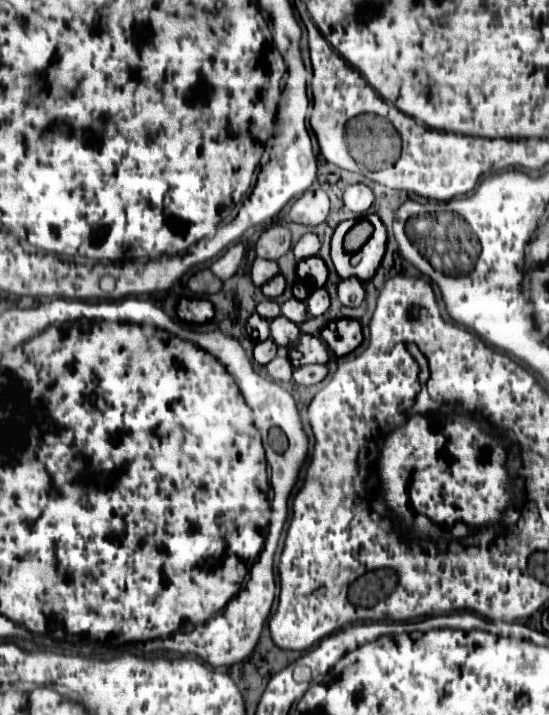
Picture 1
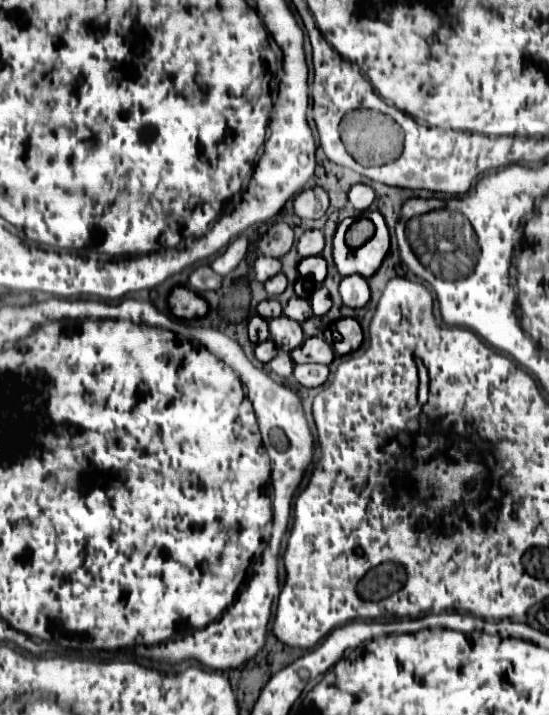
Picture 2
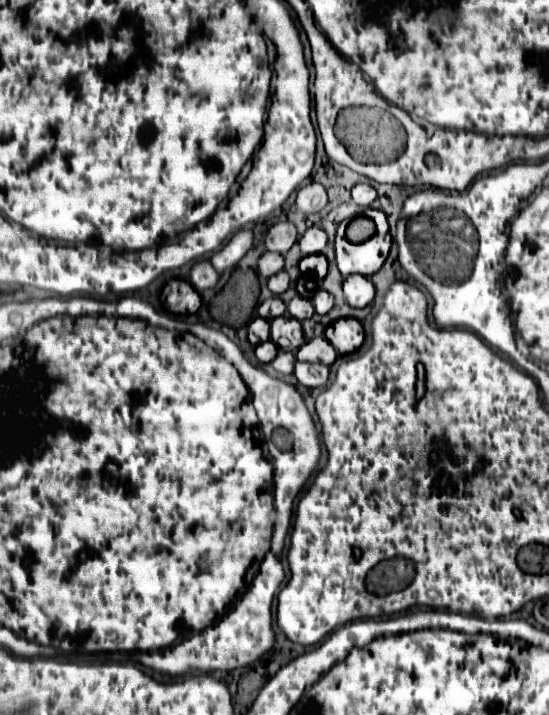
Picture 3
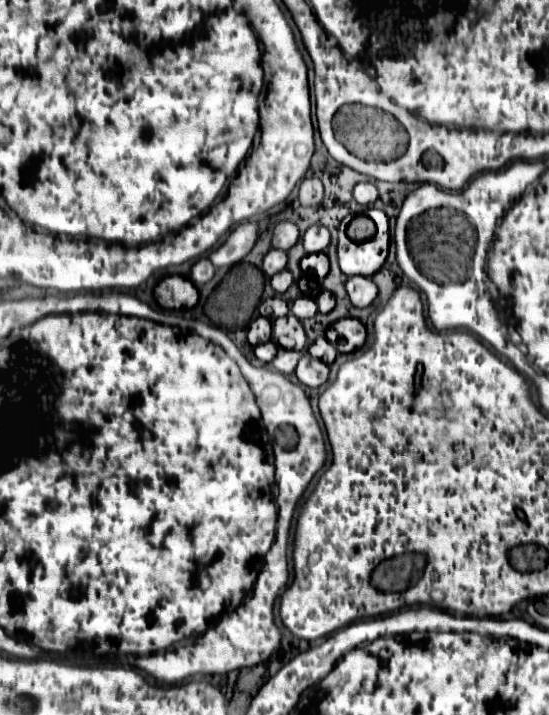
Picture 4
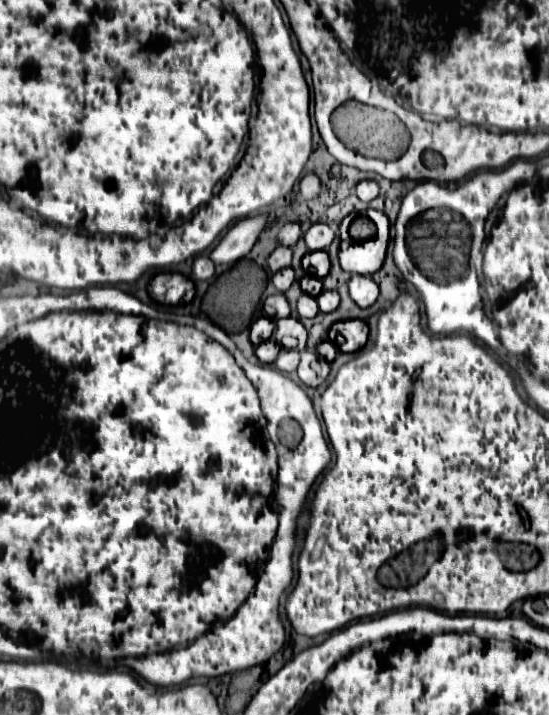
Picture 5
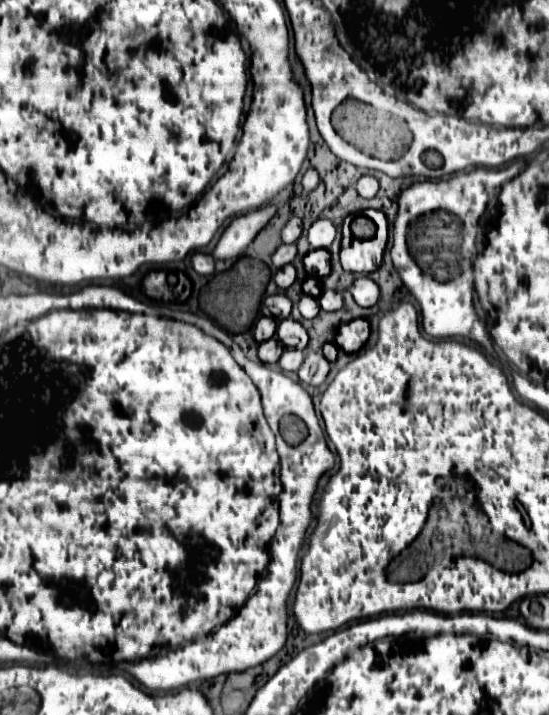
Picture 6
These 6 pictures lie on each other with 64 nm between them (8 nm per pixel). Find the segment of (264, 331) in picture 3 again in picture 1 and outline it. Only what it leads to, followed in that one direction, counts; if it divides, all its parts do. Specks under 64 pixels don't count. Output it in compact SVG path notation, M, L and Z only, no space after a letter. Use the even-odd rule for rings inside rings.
M252 314L248 318L248 336L252 338L252 342L264 342L270 336L270 328L268 328L268 320L264 320L258 314Z

